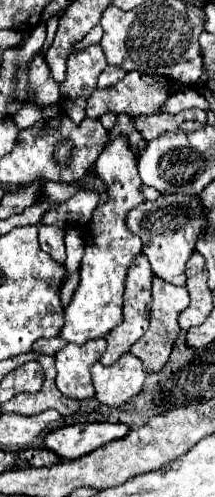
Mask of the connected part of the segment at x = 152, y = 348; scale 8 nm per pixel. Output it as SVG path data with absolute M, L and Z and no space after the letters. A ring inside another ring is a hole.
M154 277L152 281L152 309L150 309L150 329L130 347L130 353L134 357L138 357L142 363L144 363L144 369L148 373L154 373L154 371L160 371L164 367L164 363L168 361L170 357L170 351L172 351L172 345L180 333L180 327L178 327L178 315L188 307L188 291L184 287L178 287L178 285L172 285L172 283L166 283L158 277Z

